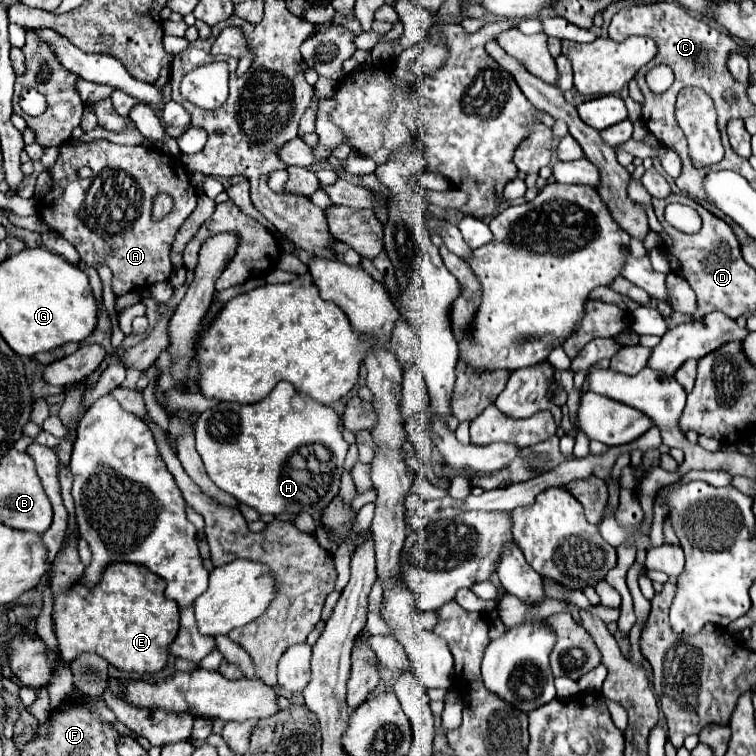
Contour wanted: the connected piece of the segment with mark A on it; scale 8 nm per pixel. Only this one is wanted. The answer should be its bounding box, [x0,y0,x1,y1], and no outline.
[39,139,197,297]

